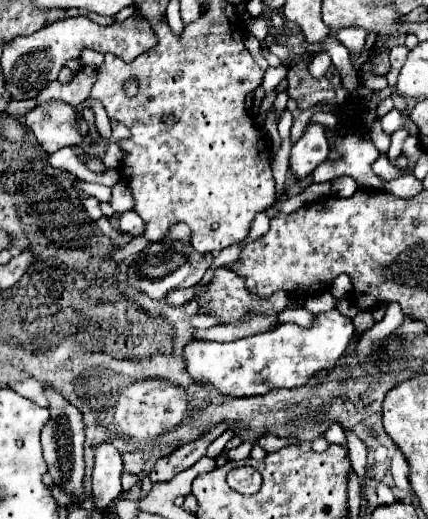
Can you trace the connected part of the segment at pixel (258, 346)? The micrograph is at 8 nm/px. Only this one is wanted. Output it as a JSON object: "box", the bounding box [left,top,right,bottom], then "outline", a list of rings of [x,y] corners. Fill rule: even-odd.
{"box":[183,310,353,396],"outline":[[[337,310],[321,312],[313,318],[309,328],[297,324],[281,324],[273,330],[239,338],[233,342],[203,342],[193,340],[183,348],[183,362],[187,374],[199,386],[213,386],[227,396],[255,396],[273,388],[303,386],[317,370],[327,370],[343,356],[353,338],[353,320],[341,316]]]}

